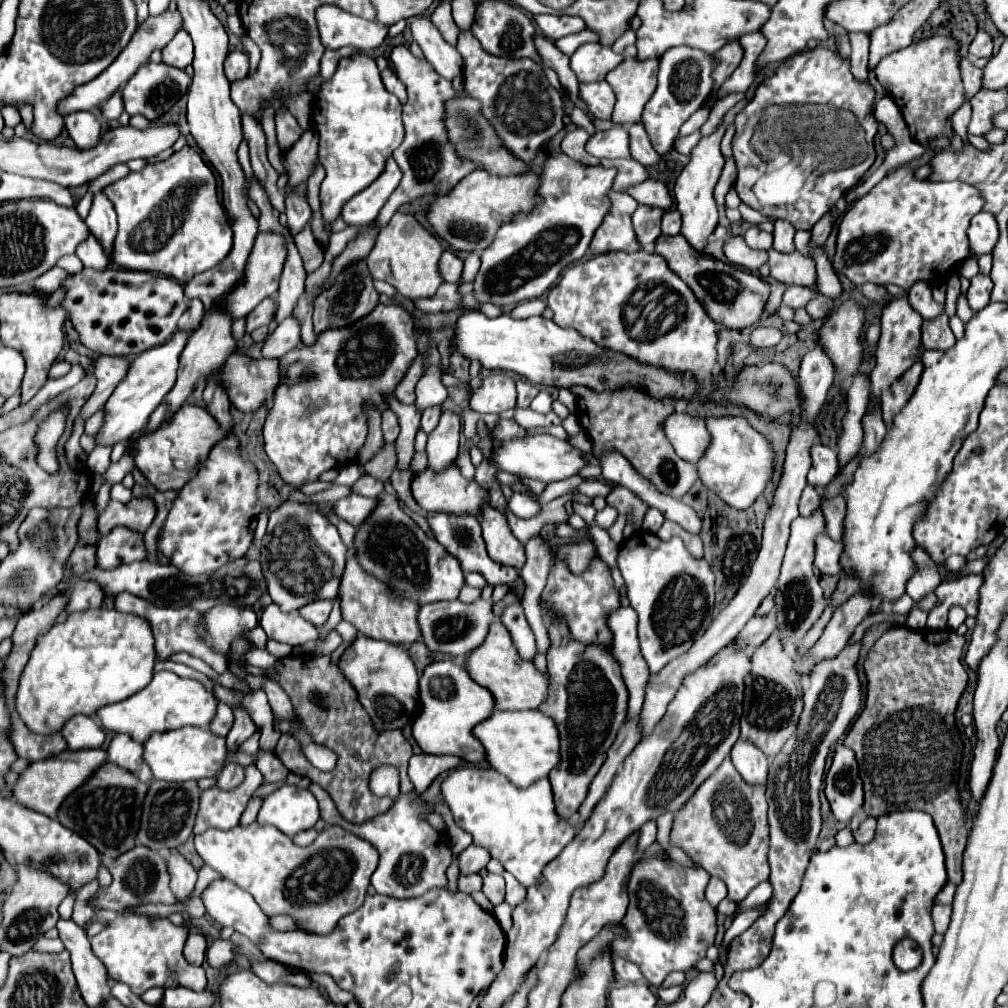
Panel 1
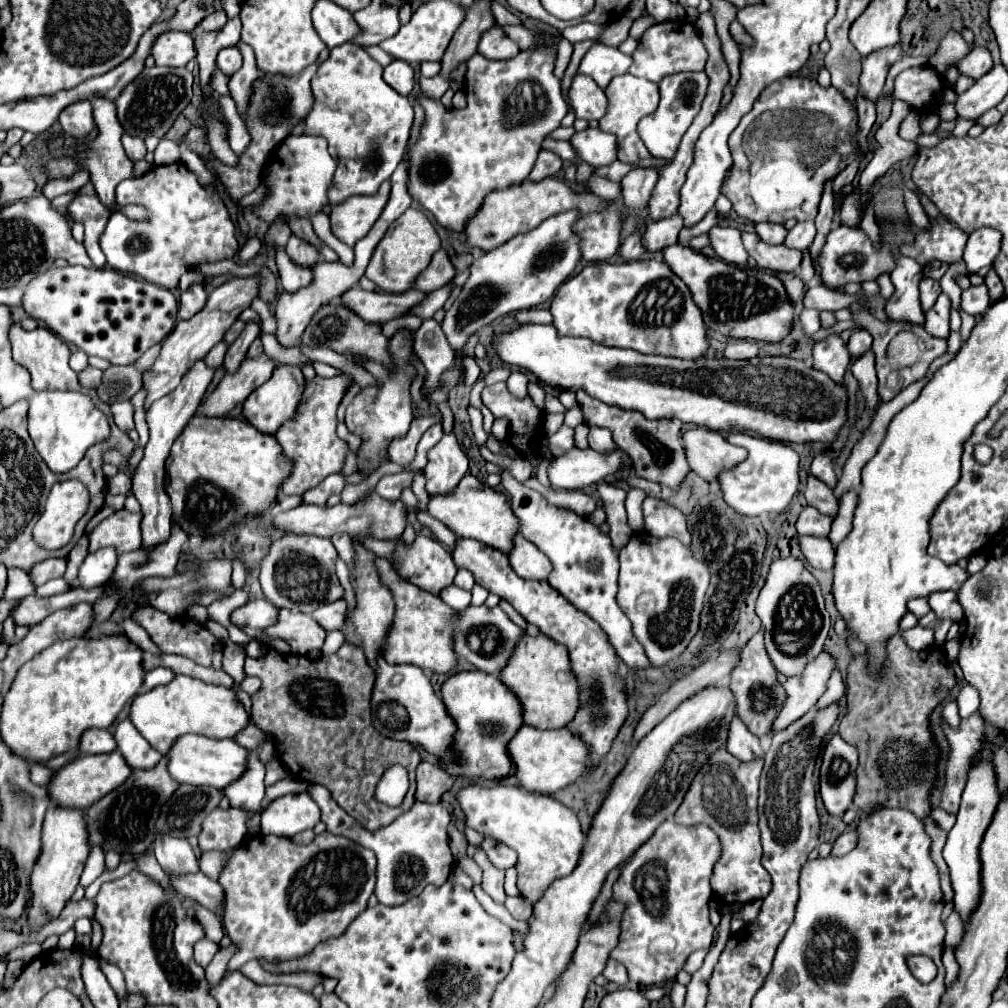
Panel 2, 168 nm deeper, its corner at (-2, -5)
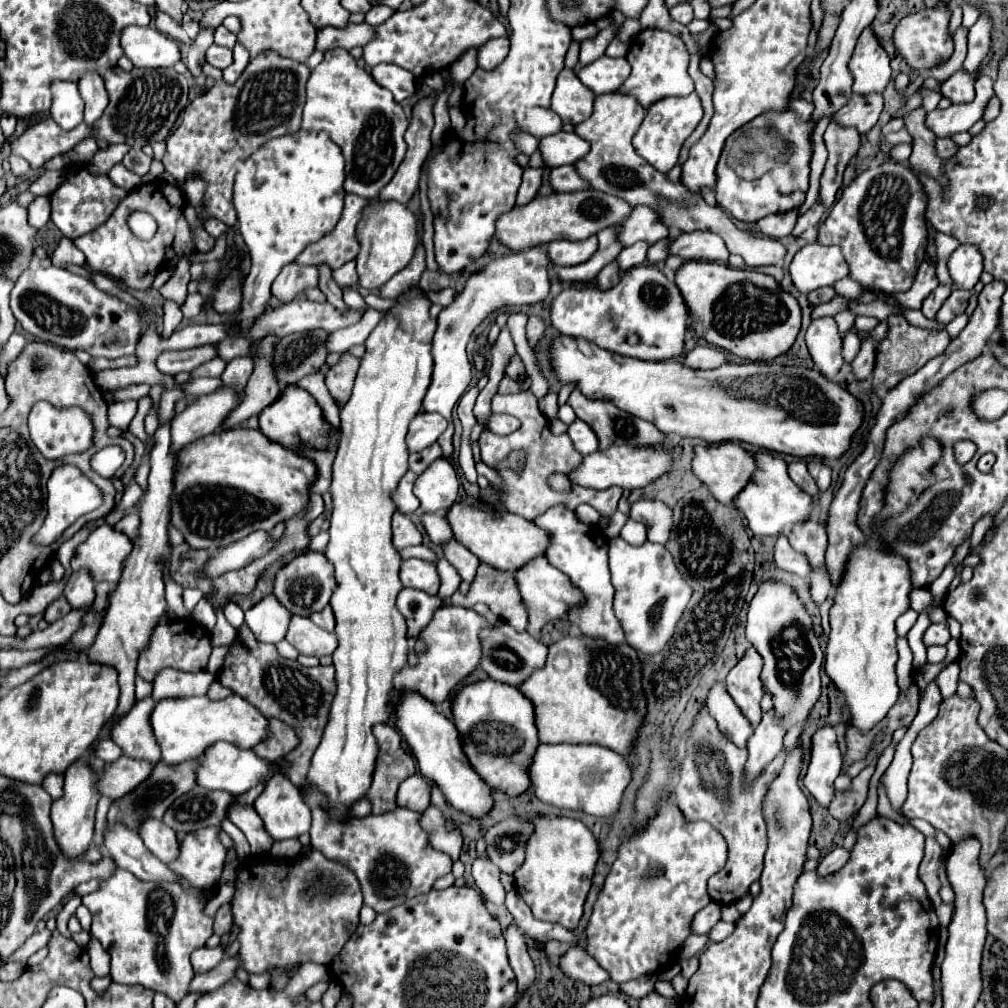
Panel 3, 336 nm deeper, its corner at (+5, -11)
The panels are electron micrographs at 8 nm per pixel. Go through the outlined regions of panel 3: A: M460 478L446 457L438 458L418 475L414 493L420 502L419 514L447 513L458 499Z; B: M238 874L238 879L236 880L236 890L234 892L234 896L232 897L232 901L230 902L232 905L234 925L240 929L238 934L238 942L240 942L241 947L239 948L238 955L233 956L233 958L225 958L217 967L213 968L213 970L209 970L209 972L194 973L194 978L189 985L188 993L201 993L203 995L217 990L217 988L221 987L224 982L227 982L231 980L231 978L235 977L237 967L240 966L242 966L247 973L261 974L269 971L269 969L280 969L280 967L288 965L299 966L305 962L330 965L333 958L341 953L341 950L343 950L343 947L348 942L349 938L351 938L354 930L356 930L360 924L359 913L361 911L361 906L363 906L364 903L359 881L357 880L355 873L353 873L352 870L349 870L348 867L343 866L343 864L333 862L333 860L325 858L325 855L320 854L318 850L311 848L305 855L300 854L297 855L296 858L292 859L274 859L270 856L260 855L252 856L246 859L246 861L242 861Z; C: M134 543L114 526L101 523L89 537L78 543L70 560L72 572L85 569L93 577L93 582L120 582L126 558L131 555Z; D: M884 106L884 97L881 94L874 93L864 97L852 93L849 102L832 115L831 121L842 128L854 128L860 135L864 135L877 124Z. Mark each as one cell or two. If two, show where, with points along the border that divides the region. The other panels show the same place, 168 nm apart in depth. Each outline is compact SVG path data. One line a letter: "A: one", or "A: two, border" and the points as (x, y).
A: one
B: one
C: one
D: one

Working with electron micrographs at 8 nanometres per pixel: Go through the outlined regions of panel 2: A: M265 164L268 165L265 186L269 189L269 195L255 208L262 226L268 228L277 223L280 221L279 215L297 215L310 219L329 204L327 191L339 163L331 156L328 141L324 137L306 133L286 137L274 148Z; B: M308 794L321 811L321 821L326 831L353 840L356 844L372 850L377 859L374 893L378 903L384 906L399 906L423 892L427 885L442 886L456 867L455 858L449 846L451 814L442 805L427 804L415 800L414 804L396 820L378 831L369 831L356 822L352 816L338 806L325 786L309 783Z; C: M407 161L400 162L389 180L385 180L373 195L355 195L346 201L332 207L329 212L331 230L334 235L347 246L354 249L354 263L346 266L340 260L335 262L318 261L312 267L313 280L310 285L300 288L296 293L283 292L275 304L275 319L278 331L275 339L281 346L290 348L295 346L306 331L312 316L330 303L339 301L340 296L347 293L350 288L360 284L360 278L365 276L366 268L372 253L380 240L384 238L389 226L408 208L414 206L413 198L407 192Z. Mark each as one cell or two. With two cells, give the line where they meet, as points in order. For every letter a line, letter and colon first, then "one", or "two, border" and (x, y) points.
A: one
B: one
C: two, border (389, 179), (390, 191), (383, 209), (368, 231), (353, 246)

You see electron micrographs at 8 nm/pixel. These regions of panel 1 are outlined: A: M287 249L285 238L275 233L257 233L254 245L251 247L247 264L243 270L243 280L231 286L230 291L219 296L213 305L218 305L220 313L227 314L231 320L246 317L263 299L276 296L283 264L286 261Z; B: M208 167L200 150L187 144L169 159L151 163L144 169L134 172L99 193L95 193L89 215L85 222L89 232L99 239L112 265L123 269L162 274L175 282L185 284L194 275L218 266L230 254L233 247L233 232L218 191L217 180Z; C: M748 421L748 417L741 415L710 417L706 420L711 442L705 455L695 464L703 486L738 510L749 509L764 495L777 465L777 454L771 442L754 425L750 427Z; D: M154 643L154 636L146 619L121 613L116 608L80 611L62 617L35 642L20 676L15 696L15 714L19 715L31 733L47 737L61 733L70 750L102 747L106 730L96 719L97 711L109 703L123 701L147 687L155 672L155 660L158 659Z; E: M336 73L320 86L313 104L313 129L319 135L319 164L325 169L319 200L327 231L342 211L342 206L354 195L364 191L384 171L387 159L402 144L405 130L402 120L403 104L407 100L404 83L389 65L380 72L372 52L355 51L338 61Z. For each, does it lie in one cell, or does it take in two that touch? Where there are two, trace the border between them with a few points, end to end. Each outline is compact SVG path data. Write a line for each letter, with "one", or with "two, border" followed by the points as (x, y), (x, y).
A: one
B: two, border (103, 190), (111, 201), (116, 214), (117, 230), (110, 244), (110, 256)
C: one
D: two, border (95, 717), (75, 714), (63, 726), (61, 732)
E: two, border (381, 72), (380, 78), (383, 85), (403, 103)

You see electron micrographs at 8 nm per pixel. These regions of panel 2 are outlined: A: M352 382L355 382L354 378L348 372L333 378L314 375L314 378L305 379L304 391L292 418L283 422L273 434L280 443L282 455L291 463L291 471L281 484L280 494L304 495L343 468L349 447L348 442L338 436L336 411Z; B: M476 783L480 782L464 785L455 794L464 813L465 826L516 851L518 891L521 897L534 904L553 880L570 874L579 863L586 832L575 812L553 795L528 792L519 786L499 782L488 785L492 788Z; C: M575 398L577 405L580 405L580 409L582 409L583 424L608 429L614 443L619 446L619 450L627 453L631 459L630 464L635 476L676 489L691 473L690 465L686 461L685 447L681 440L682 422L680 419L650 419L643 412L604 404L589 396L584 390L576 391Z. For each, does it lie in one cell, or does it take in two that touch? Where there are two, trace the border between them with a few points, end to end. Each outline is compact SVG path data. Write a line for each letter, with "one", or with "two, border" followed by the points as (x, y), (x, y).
A: one
B: one
C: one

